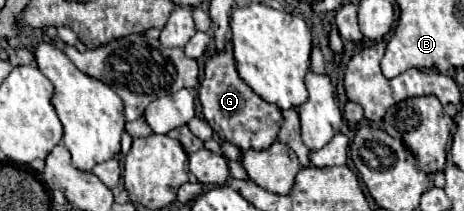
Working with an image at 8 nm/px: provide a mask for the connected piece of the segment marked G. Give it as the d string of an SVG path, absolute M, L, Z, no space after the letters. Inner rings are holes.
M230 44L206 62L206 74L198 88L198 98L202 102L204 118L208 120L212 130L222 140L232 142L240 150L264 150L276 140L276 134L282 126L282 112L278 106L258 98L258 94L238 76Z

